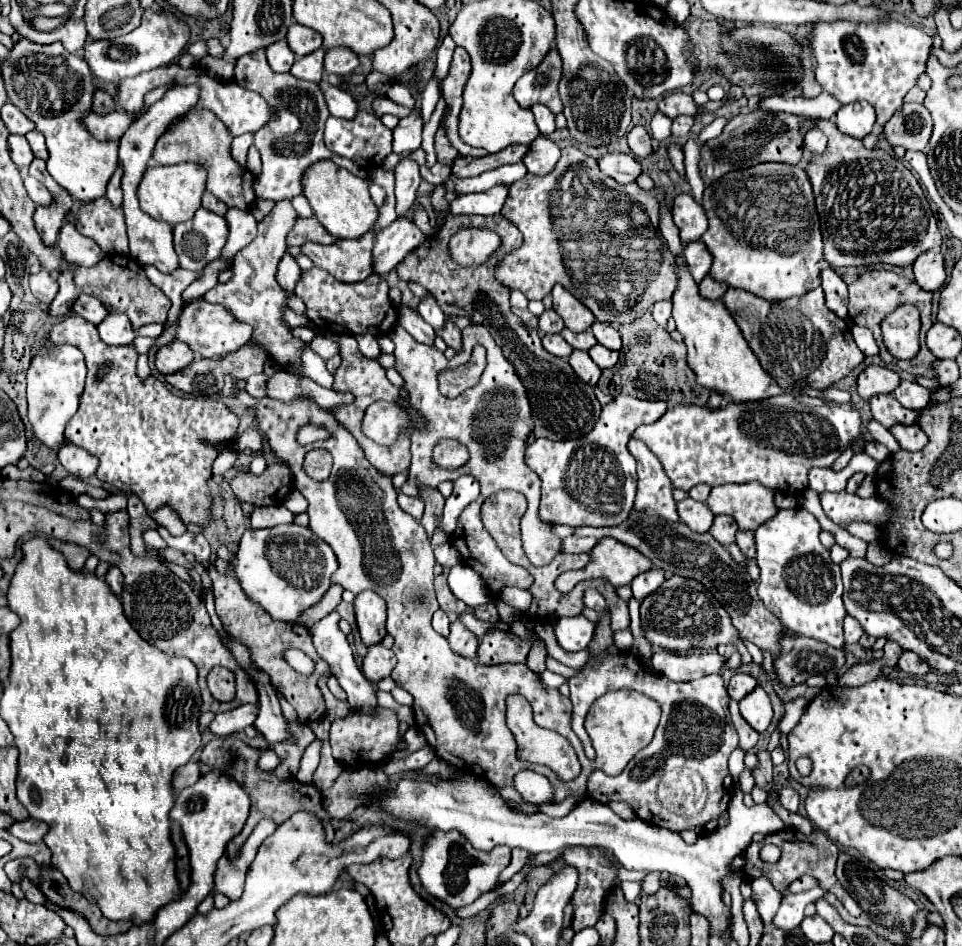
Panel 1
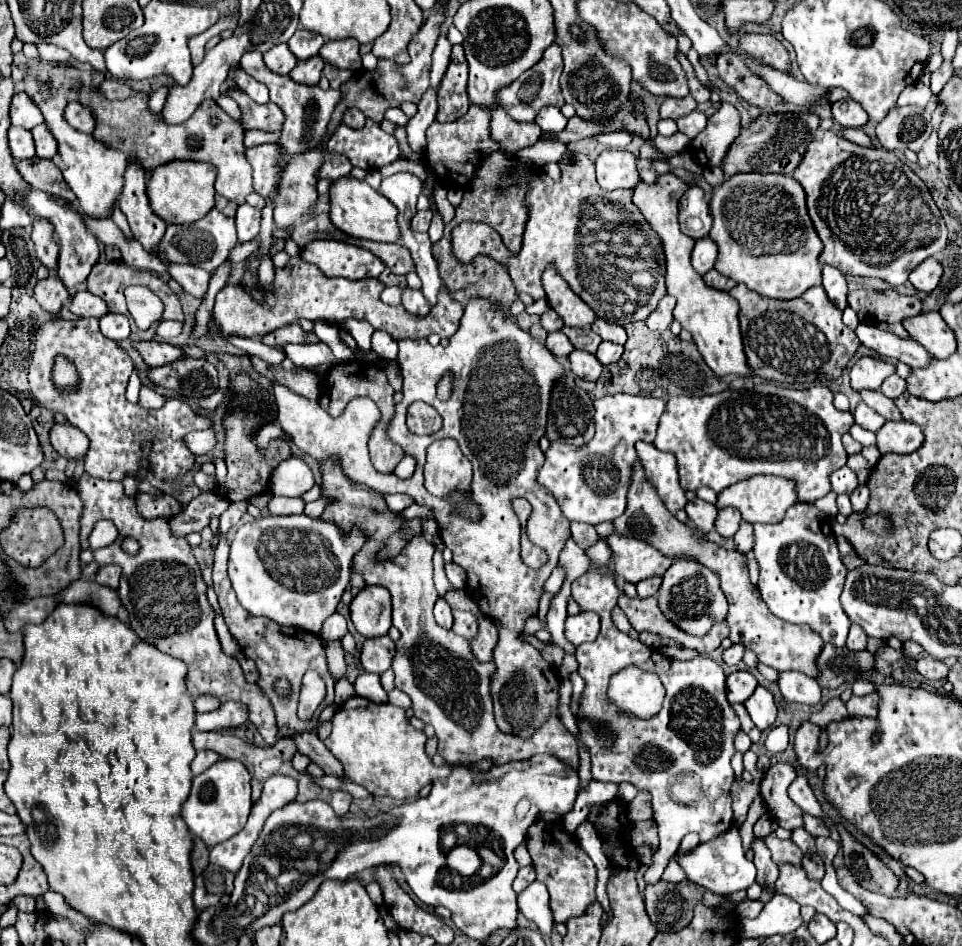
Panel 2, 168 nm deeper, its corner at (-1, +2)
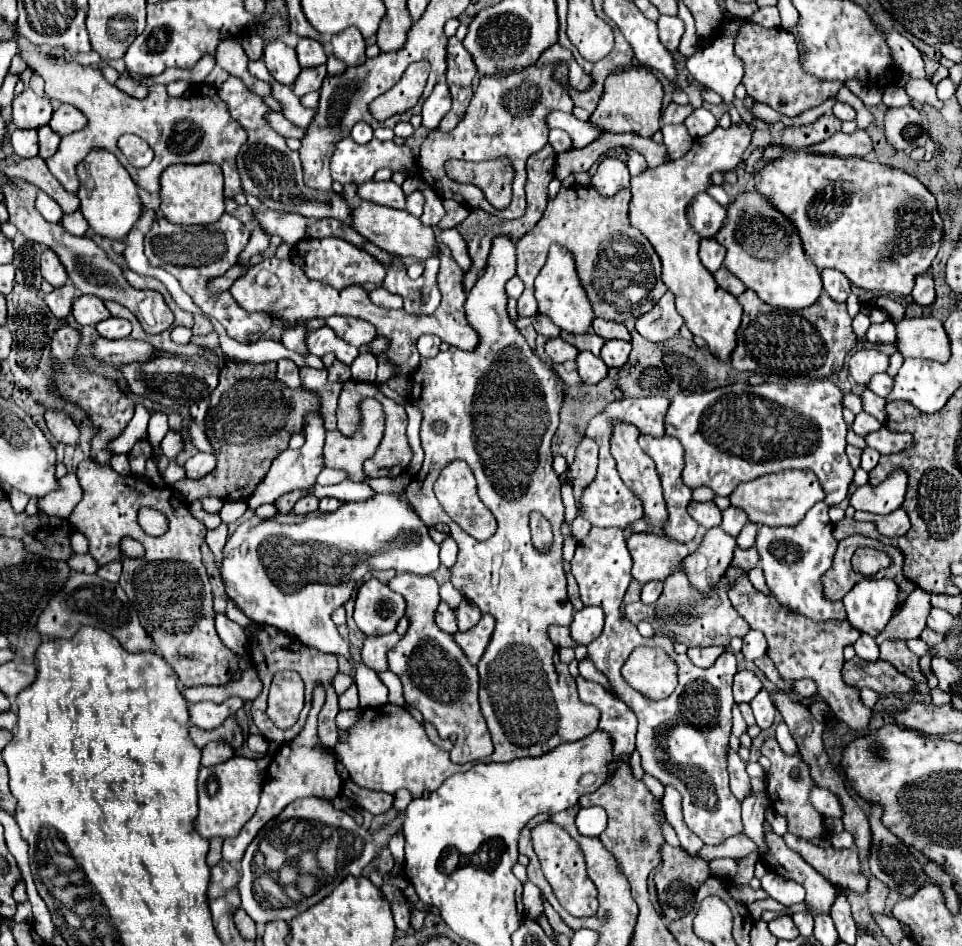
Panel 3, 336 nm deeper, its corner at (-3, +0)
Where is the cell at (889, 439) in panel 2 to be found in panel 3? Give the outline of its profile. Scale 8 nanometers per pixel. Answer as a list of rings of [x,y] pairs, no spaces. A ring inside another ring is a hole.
[[[882,425],[878,431],[868,433],[866,437],[866,445],[874,447],[878,453],[882,455],[890,455],[890,453],[902,453],[912,445],[912,435],[910,433],[898,433],[898,431],[890,431],[886,429],[886,425]]]

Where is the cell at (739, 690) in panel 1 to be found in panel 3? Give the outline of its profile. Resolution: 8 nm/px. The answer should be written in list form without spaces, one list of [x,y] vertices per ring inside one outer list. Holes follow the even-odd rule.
[[[738,671],[734,677],[734,701],[740,703],[750,703],[756,693],[762,689],[760,679],[752,671]]]

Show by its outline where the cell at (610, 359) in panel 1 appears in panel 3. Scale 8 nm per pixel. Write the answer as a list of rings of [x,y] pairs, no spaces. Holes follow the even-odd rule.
[[[606,341],[604,347],[602,347],[602,361],[608,365],[608,367],[620,367],[626,363],[630,355],[630,343],[628,341]]]

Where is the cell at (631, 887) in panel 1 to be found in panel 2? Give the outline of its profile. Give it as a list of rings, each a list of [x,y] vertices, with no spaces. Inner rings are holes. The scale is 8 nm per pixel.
[[[600,537],[592,547],[586,549],[586,555],[592,567],[572,581],[572,597],[582,609],[600,615],[602,629],[596,641],[584,643],[576,649],[576,659],[580,665],[578,673],[586,681],[582,711],[588,719],[610,725],[612,745],[606,745],[603,739],[596,737],[596,729],[588,723],[580,723],[582,741],[592,753],[594,779],[612,783],[630,781],[638,789],[648,789],[652,793],[652,809],[660,831],[660,847],[644,879],[646,883],[654,883],[660,881],[664,867],[678,851],[686,833],[698,833],[700,843],[706,843],[732,827],[730,785],[734,781],[734,771],[730,767],[730,757],[736,751],[734,737],[740,729],[740,721],[726,699],[724,667],[712,657],[698,655],[690,661],[670,659],[660,651],[642,645],[638,639],[630,639],[614,627],[610,611],[616,607],[620,595],[618,575],[614,571],[612,575],[596,571],[600,567],[612,569],[612,551],[606,539]],[[626,665],[650,667],[648,671],[658,673],[666,687],[666,699],[660,713],[648,721],[618,711],[618,707],[606,699],[612,673]]]

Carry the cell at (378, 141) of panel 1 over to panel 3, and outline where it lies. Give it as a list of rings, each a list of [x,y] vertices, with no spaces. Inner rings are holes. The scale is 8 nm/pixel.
[[[346,137],[342,141],[336,143],[336,149],[330,157],[330,173],[332,173],[332,179],[338,181],[338,183],[364,183],[368,179],[374,177],[374,173],[378,169],[392,169],[392,171],[408,171],[408,173],[414,173],[416,171],[416,157],[412,153],[410,147],[406,145],[396,145],[394,141],[378,141],[378,139],[372,139],[364,145],[358,145],[354,139]]]

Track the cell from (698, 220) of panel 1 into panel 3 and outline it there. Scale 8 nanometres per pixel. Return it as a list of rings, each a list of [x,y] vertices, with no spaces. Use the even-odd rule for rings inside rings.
[[[706,193],[696,195],[688,209],[688,221],[700,237],[714,237],[724,225],[724,219],[726,209]]]

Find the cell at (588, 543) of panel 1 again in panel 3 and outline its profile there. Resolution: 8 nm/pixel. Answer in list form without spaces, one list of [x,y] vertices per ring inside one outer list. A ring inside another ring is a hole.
[[[576,517],[576,519],[574,519],[574,525],[572,525],[572,533],[574,533],[576,541],[582,541],[582,539],[588,535],[590,527],[592,527],[592,525],[590,525],[588,521],[584,521],[582,517]]]

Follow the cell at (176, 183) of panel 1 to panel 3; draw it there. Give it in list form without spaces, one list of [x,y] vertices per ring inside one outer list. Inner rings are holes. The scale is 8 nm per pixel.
[[[214,163],[170,165],[160,175],[160,211],[170,223],[208,225],[224,213],[224,179]]]

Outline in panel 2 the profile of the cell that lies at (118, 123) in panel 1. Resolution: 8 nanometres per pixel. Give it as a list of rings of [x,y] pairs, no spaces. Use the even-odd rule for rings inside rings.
[[[70,101],[66,105],[66,111],[64,111],[64,119],[78,131],[82,133],[92,133],[94,127],[96,127],[96,119],[94,115],[90,113],[90,109],[86,109],[80,101]]]

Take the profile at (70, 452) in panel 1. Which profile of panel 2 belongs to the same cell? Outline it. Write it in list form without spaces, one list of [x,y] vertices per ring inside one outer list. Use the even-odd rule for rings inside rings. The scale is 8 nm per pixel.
[[[54,423],[50,429],[50,441],[52,447],[62,455],[62,457],[84,457],[88,451],[88,439],[78,427],[70,423]]]

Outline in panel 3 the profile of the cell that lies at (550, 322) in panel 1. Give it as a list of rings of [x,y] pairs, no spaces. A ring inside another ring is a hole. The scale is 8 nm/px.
[[[538,315],[538,317],[536,317],[536,321],[534,321],[534,329],[536,329],[540,335],[548,337],[548,339],[560,335],[560,327],[556,327],[556,325],[552,323],[552,319],[546,317],[546,315]]]

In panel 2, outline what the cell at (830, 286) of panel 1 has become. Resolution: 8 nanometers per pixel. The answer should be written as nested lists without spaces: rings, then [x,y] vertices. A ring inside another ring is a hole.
[[[824,265],[822,267],[822,285],[830,297],[830,301],[840,307],[840,309],[846,309],[846,295],[848,295],[848,283],[844,279],[844,275],[830,267],[830,265]]]

